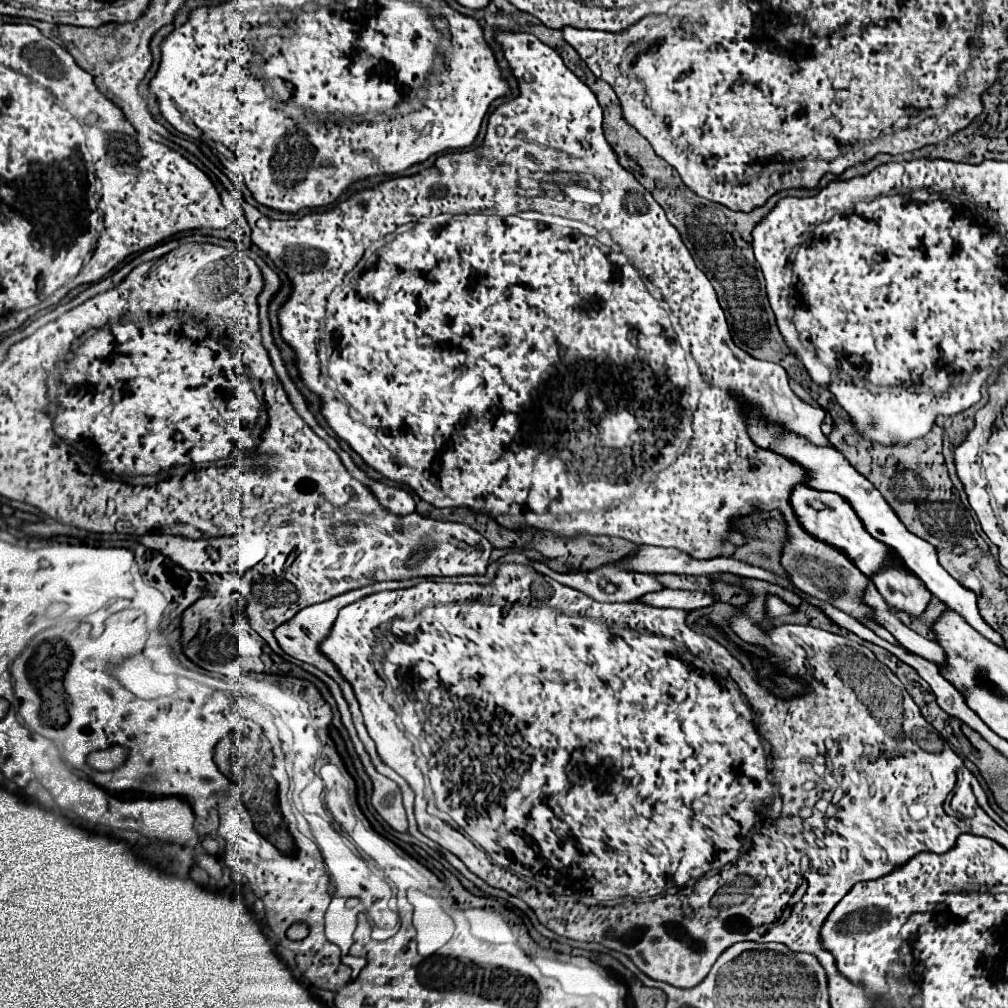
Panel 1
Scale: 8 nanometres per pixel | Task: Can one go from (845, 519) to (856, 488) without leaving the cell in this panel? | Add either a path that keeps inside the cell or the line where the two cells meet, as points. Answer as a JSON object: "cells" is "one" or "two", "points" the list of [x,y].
{"cells":"two","points":[[826,491],[841,495],[844,500],[851,503],[856,514],[859,515],[859,519],[863,520],[863,525],[870,533]]}

